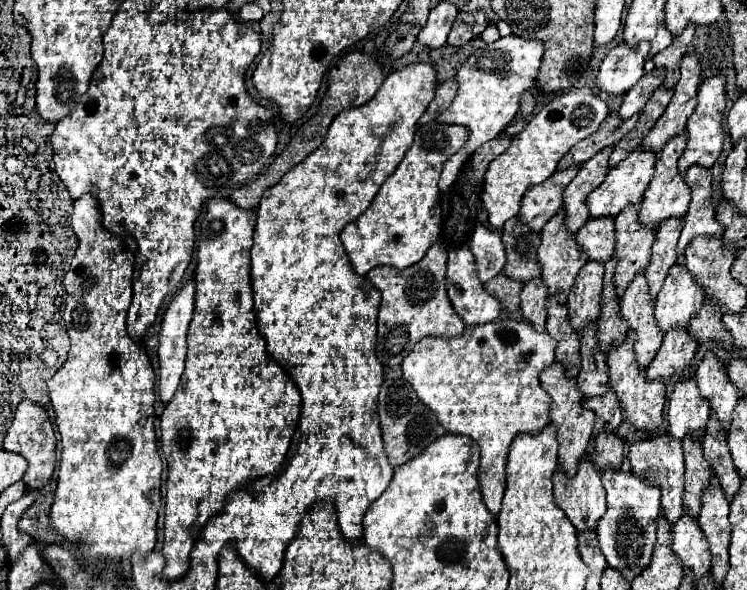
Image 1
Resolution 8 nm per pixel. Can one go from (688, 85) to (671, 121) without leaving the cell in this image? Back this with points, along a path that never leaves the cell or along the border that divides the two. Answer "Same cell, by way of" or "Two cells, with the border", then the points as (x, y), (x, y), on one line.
Same cell, by way of (678, 95), (678, 109)

